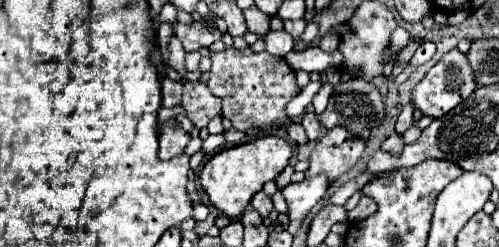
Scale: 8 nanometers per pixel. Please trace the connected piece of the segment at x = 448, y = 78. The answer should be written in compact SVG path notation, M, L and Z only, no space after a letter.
M455 47L455 49L451 49L449 53L445 53L445 55L429 69L429 73L421 79L421 83L415 85L411 99L413 99L413 105L423 111L423 115L441 117L441 115L445 115L447 111L451 111L455 105L459 105L461 101L465 101L475 89L477 89L477 83L475 83L473 71L471 71L471 63L467 63L467 55L461 53L461 51Z

